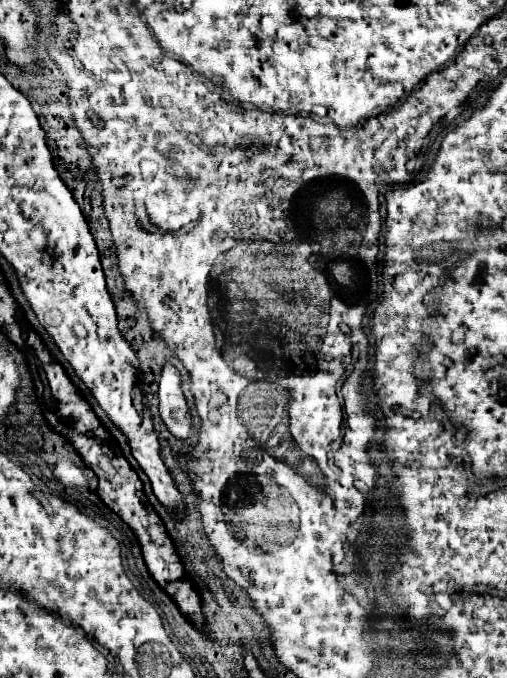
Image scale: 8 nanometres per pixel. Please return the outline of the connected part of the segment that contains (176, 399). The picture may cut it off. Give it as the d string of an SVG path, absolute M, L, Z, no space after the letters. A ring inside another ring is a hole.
M165 364L159 378L159 414L169 432L187 442L193 428L193 416L181 390L181 374L173 364Z

